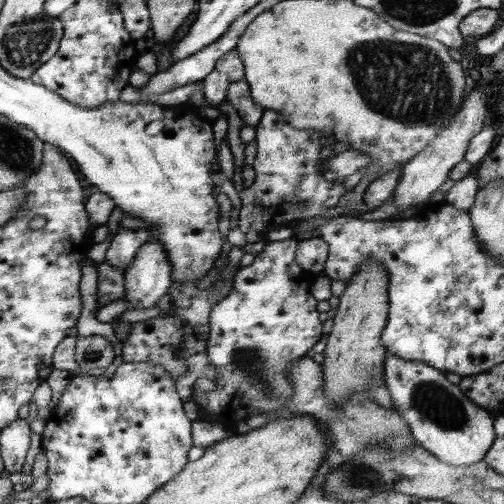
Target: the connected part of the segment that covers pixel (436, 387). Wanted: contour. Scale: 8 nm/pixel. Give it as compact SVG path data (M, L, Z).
M387 350L384 367L393 395L392 409L408 423L418 445L452 466L465 467L483 460L498 437L493 429L495 415L466 398L459 385L448 381L433 365L406 360Z

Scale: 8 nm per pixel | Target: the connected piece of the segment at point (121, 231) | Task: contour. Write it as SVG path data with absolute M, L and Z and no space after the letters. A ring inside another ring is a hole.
M121 226L110 241L105 258L108 264L118 268L118 270L126 270L138 249L145 243L139 230Z

